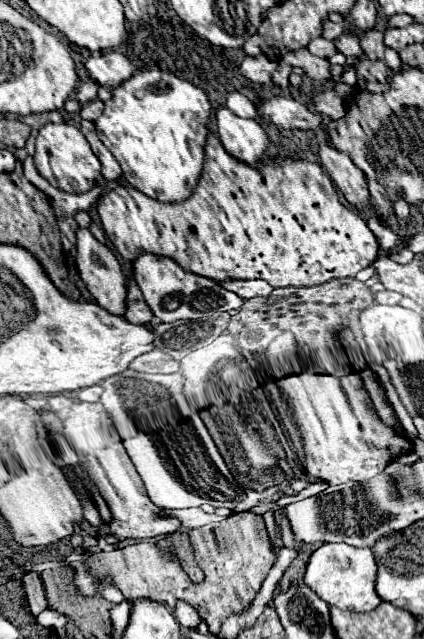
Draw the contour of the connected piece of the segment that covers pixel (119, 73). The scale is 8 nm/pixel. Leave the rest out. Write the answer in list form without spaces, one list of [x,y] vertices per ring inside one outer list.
[[[104,52],[96,54],[86,62],[88,76],[96,80],[100,86],[120,86],[124,80],[136,74],[136,66],[120,52]]]

